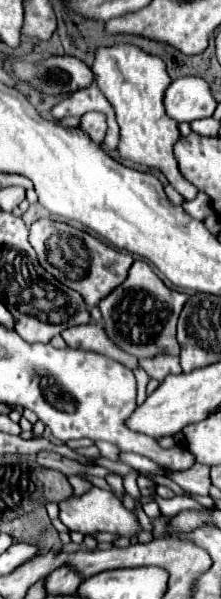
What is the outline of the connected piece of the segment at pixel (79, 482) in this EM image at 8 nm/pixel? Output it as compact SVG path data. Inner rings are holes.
M76 475L68 477L68 481L70 481L72 489L74 489L72 497L80 497L80 495L84 495L84 493L86 493L86 491L90 491L90 487L92 487L92 485L90 485L86 479L82 479L82 477L76 477Z

